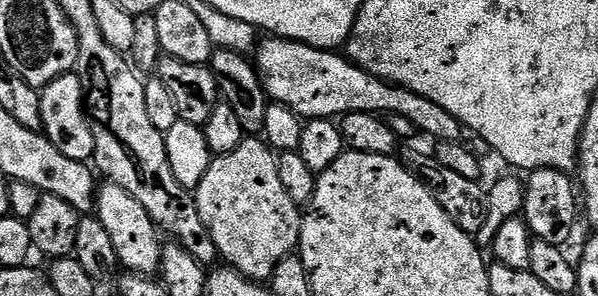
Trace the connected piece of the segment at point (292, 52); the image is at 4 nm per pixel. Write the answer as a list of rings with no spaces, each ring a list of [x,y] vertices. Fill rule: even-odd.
[[[267,36],[265,40],[256,49],[258,78],[271,102],[296,111],[298,117],[340,119],[345,113],[356,111],[403,116],[415,125],[419,134],[427,133],[434,137],[435,142],[463,140],[462,122],[448,115],[448,111],[444,111],[440,103],[432,103],[432,99],[424,99],[424,95],[416,95],[416,91],[408,91],[404,87],[373,77],[341,52],[317,49],[299,41],[290,41],[286,37]]]

